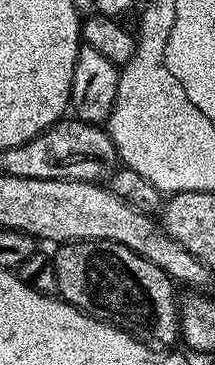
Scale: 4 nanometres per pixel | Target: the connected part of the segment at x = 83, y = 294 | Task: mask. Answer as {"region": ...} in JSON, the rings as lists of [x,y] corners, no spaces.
{"region":[[[65,242],[57,250],[50,265],[56,273],[59,297],[142,342],[175,347],[180,334],[177,287],[165,270],[117,242]]]}

